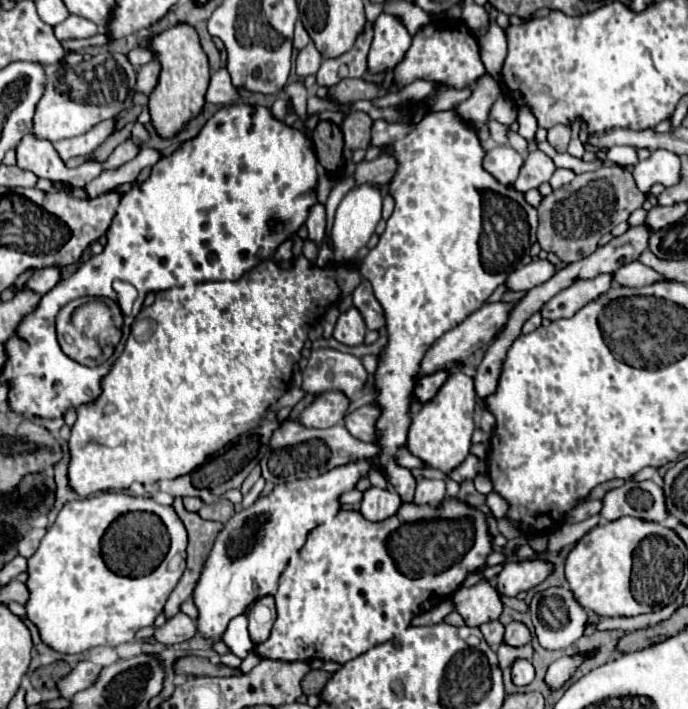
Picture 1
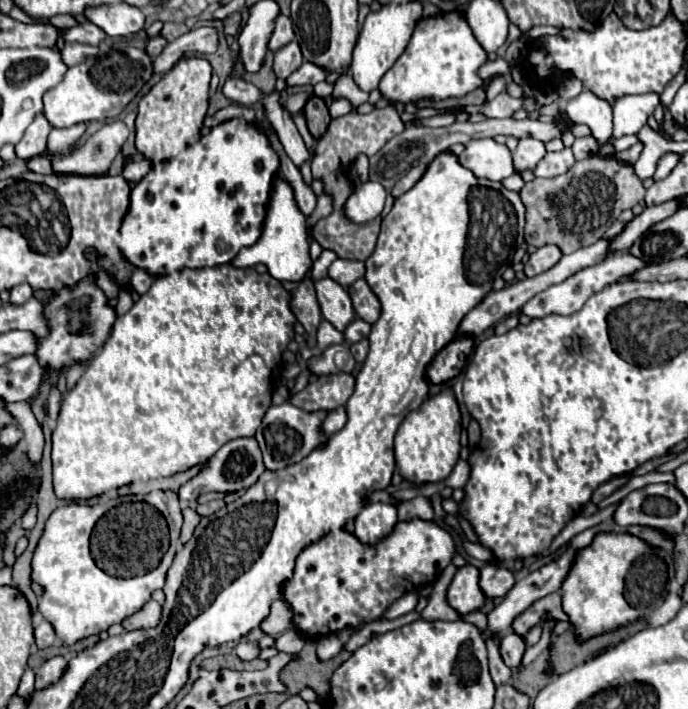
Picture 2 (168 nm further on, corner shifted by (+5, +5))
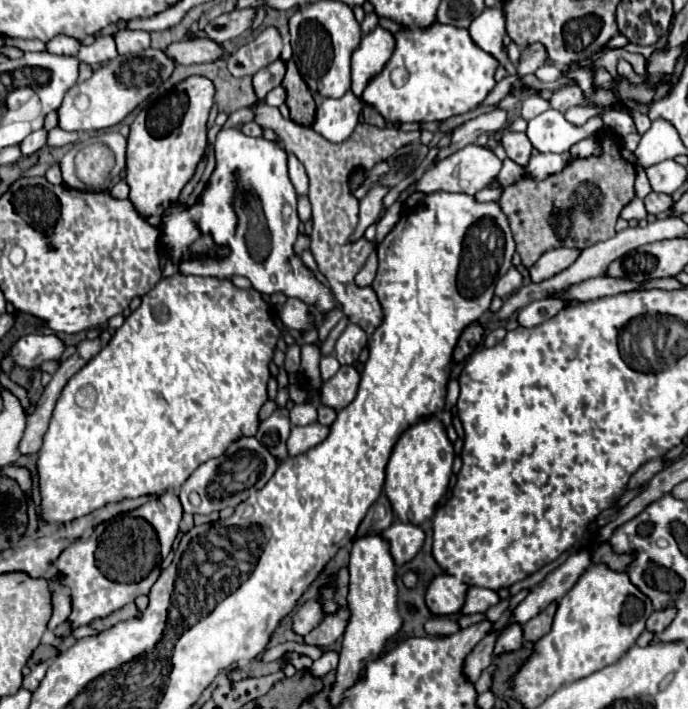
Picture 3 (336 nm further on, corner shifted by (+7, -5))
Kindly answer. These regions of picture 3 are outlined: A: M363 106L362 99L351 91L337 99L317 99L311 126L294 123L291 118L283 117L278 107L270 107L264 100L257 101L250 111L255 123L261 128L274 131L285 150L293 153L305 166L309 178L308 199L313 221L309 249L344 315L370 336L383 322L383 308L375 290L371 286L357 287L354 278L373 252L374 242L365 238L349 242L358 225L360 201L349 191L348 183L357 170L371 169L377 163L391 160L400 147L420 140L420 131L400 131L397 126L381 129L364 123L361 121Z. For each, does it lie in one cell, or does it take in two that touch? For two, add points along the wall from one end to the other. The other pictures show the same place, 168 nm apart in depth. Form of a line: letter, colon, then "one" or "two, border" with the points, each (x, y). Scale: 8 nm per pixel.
A: two, border (360, 120), (348, 137), (341, 142), (332, 142), (309, 126)

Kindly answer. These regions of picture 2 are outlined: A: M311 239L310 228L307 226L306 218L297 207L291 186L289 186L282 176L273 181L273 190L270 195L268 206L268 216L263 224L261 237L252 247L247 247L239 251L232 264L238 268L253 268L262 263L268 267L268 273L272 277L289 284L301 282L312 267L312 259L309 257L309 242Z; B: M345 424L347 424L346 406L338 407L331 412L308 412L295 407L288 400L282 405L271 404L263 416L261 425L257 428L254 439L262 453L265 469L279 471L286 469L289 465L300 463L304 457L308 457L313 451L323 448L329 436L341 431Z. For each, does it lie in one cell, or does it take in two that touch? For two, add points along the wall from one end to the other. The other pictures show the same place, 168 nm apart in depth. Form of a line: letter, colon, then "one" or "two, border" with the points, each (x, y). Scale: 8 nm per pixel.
A: one
B: two, border (328, 412), (320, 426), (328, 436)

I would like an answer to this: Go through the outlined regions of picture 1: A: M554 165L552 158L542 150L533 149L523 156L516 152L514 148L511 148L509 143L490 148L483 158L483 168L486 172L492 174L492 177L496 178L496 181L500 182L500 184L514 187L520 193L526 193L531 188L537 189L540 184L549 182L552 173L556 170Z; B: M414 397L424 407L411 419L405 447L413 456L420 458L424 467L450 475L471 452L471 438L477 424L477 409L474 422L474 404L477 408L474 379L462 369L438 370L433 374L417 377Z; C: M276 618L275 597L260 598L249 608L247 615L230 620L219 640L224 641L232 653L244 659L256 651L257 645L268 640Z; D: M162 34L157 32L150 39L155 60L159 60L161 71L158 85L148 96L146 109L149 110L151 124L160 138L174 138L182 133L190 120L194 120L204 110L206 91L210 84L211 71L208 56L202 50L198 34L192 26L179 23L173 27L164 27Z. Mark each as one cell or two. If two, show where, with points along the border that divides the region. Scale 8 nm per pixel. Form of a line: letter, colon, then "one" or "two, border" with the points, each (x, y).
A: two, border (524, 156), (517, 177), (512, 184), (513, 186)
B: two, border (451, 371), (435, 395), (423, 404)
C: two, border (247, 615), (247, 630), (256, 645)
D: one

